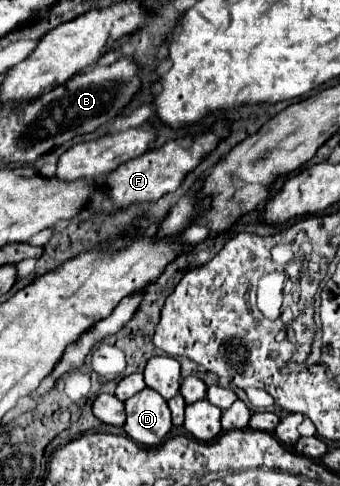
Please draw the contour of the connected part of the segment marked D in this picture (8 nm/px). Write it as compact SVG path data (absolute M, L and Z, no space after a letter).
M149 387L127 399L125 411L125 431L141 445L159 445L173 427L167 401Z

